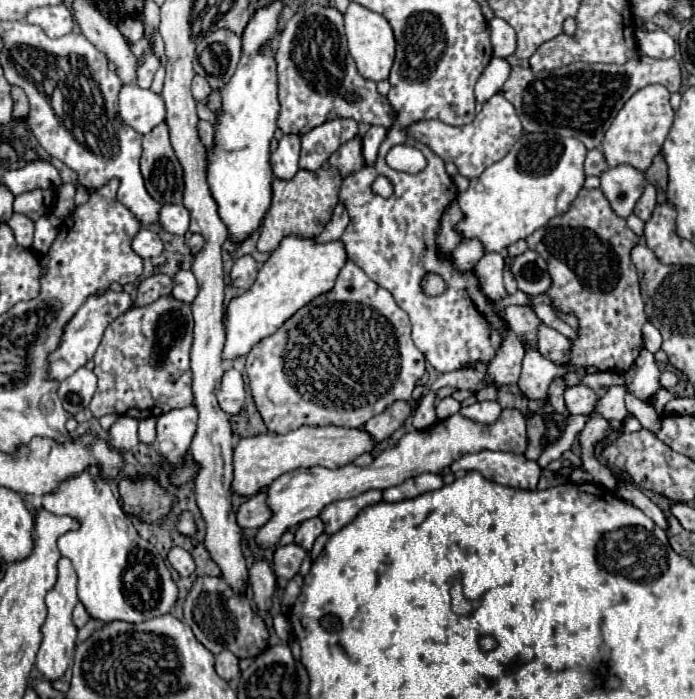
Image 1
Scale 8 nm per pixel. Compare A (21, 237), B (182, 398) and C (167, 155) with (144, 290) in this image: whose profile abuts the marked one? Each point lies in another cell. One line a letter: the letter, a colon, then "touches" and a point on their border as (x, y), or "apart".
A: apart
B: touches (152, 301)
C: apart

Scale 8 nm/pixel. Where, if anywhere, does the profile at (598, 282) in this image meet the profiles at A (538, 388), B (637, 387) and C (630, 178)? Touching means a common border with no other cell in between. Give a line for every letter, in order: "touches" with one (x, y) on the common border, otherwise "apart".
A: touches (575, 365)
B: touches (635, 360)
C: touches (610, 205)

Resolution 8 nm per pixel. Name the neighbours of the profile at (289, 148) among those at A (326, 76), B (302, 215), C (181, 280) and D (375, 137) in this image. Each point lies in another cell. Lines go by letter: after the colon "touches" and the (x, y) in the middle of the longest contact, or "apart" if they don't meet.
A: touches (292, 133)
B: touches (289, 178)
C: apart
D: apart

